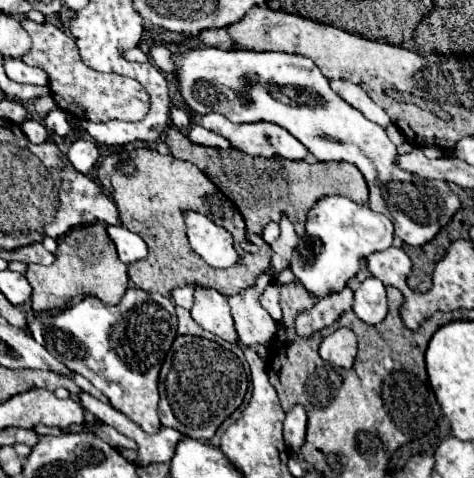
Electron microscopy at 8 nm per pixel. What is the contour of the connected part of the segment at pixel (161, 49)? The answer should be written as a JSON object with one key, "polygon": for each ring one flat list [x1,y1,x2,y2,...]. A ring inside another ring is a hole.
{"polygon":[[155,43,149,49,149,55,153,63,163,72,167,72,169,76,173,76,175,66,171,62,171,50,163,44]]}

